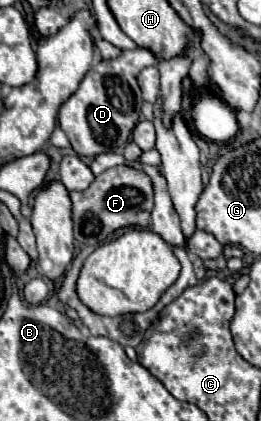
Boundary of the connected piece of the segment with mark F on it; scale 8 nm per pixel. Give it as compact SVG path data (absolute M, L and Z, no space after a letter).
M127 164L107 168L105 172L95 176L87 190L71 192L75 240L87 246L101 246L119 228L147 228L155 204L153 198L153 182L145 172L135 170Z

